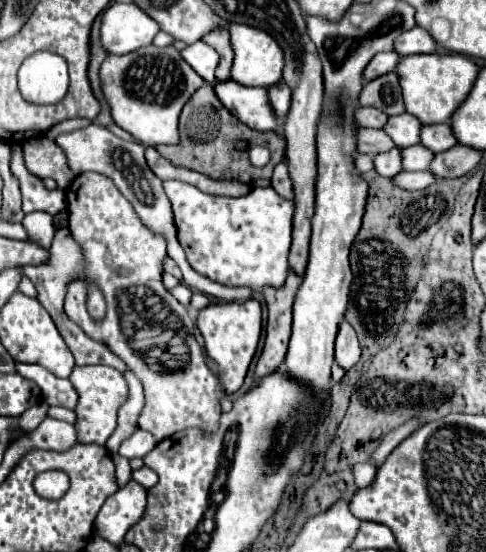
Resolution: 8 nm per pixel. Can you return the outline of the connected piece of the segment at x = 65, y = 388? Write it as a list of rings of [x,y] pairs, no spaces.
[[[17,364],[17,373],[41,388],[49,406],[63,406],[69,410],[77,406],[79,394],[69,380],[55,378],[53,374],[47,374],[47,370],[43,370],[42,366],[36,364]]]

